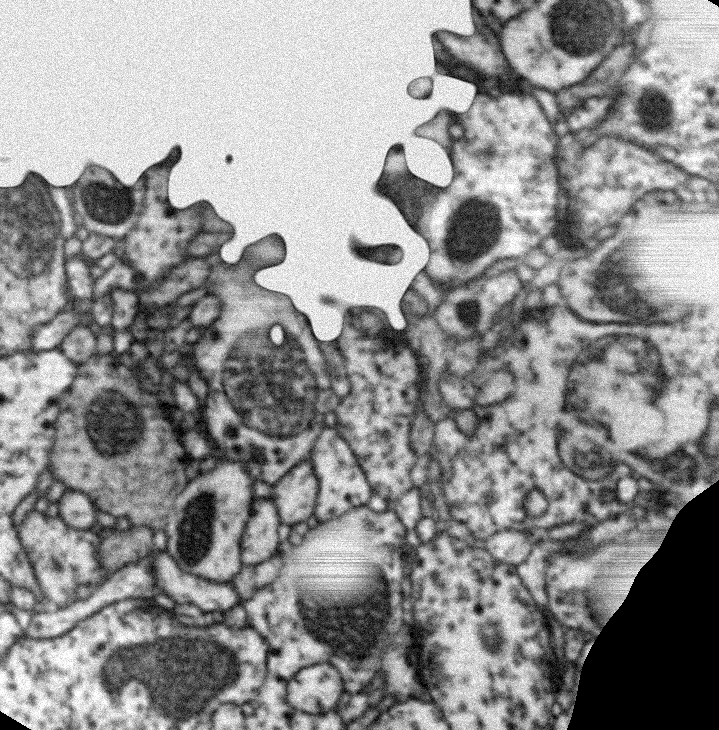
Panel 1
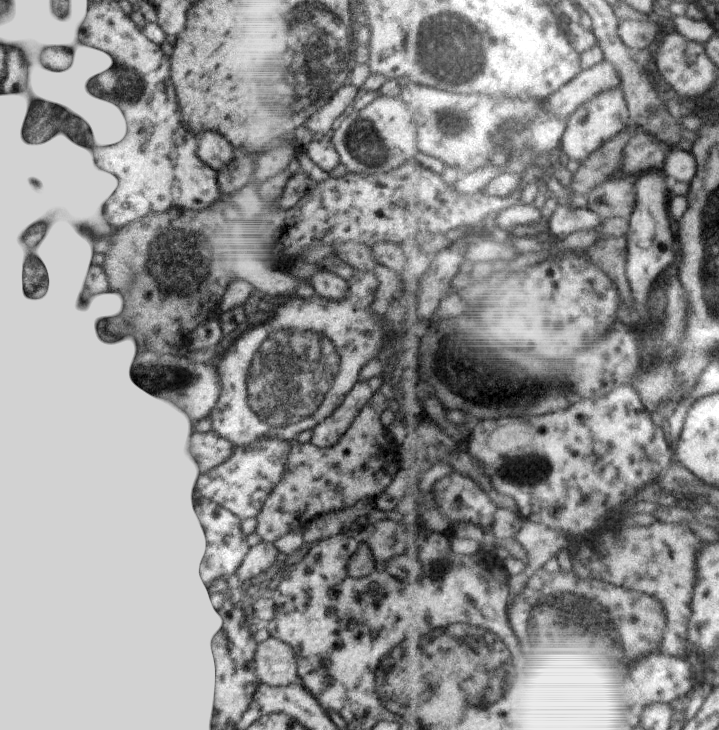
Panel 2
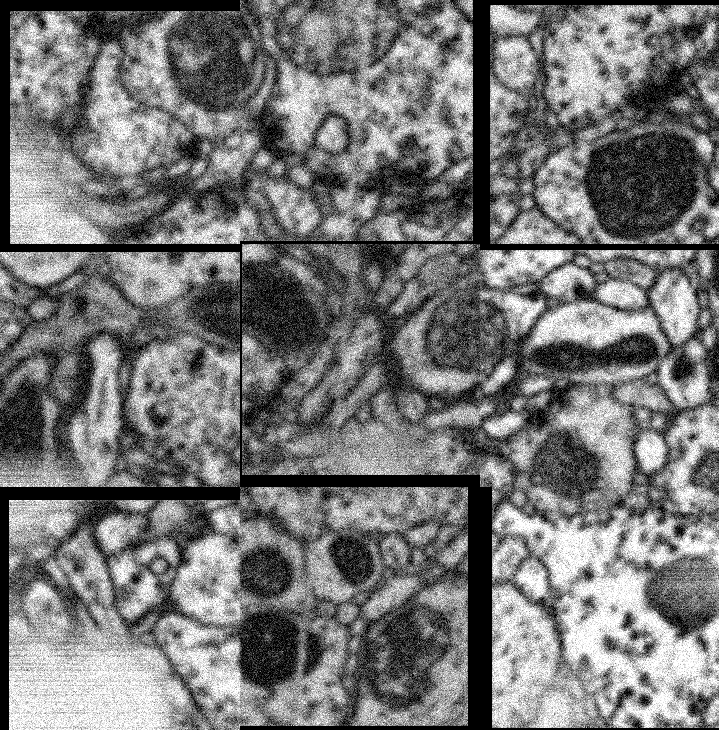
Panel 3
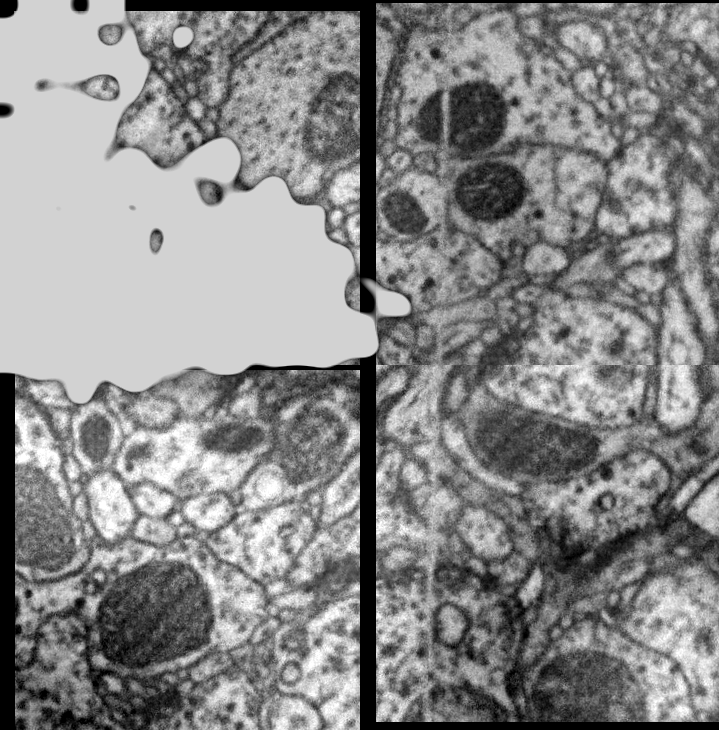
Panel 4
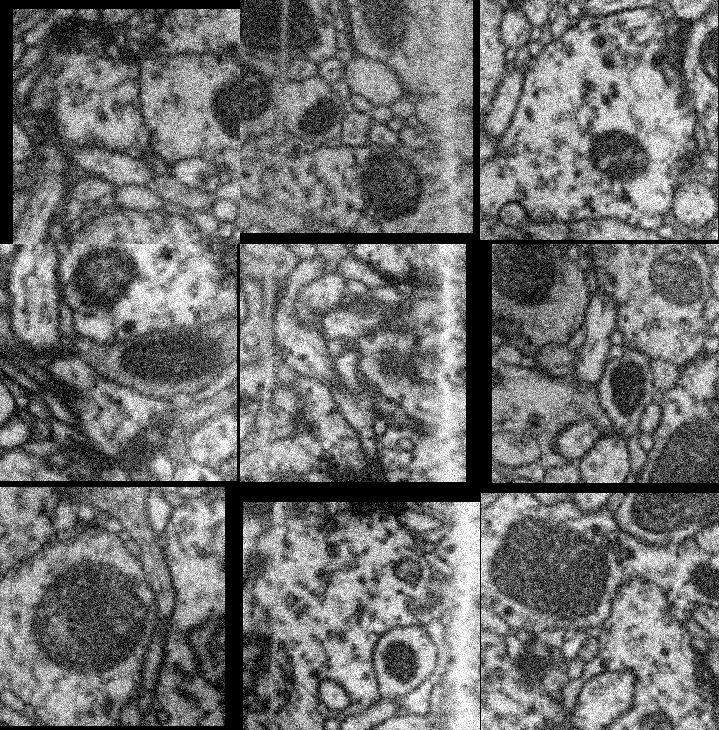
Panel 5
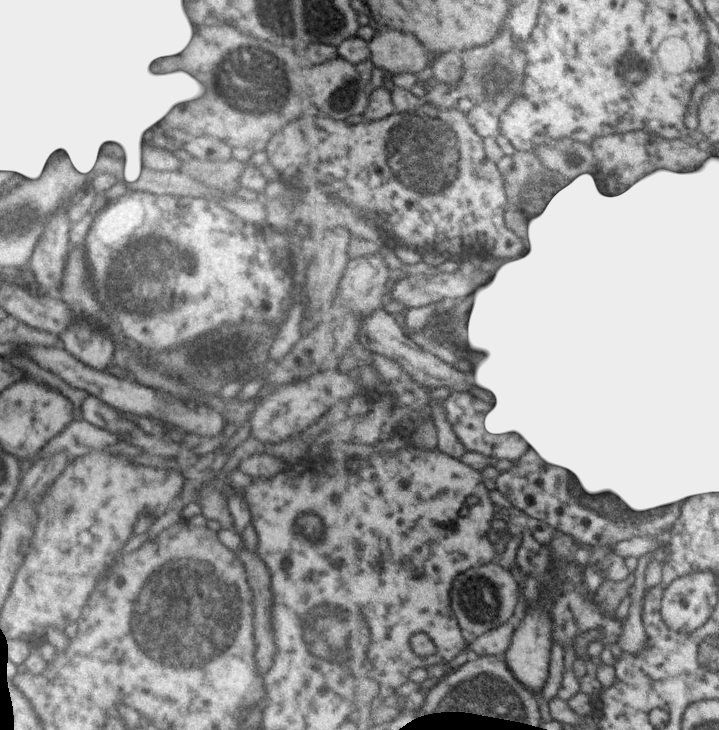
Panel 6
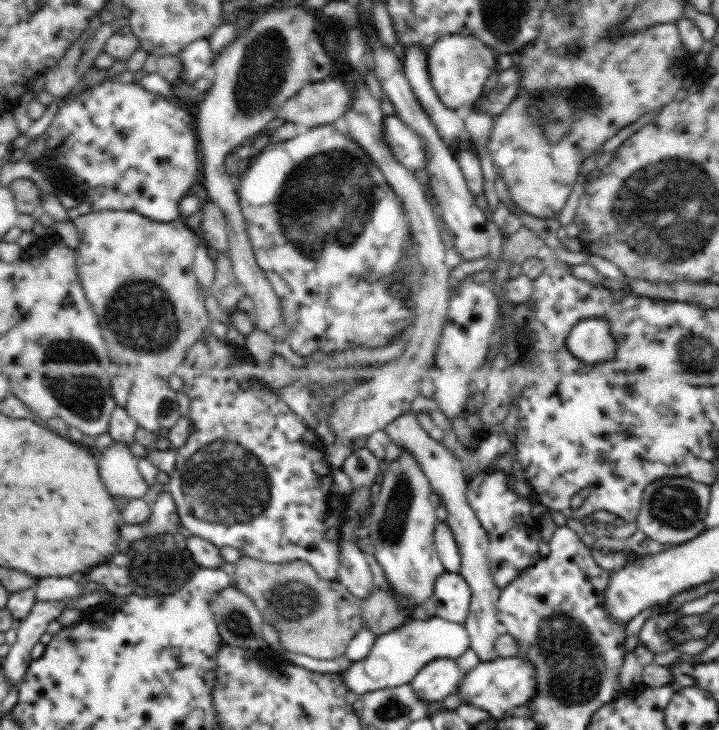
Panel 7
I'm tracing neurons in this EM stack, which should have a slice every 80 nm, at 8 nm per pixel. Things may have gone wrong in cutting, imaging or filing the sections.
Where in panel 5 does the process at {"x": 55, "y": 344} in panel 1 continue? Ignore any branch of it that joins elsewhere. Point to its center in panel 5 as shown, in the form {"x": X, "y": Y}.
{"x": 495, "y": 125}

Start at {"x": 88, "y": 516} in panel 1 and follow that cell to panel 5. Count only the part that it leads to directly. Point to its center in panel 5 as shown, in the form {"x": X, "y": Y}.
{"x": 601, "y": 321}

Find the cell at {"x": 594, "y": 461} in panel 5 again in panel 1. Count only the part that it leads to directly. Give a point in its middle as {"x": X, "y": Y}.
{"x": 170, "y": 580}

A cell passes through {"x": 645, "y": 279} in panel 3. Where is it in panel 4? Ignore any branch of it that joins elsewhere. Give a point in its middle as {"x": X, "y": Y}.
{"x": 160, "y": 532}

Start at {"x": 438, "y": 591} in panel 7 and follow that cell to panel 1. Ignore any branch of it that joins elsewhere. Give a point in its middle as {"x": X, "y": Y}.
{"x": 295, "y": 495}

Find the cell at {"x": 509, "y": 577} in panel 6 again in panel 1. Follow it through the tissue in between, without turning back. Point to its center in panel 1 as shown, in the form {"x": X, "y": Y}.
{"x": 511, "y": 548}

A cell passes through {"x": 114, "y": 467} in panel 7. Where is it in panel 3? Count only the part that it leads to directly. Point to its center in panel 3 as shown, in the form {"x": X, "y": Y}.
{"x": 390, "y": 594}

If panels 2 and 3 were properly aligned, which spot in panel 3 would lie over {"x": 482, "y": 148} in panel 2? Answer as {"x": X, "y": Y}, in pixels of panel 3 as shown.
{"x": 240, "y": 545}

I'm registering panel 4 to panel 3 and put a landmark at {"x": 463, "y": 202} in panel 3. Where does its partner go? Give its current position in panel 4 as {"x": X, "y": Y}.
{"x": 317, "y": 577}

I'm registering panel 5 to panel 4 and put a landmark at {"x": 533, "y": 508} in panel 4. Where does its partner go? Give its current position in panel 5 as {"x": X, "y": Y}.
{"x": 173, "y": 420}

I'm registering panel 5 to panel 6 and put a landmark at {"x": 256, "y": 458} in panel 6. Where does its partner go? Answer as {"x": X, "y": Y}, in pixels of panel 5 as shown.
{"x": 189, "y": 470}

